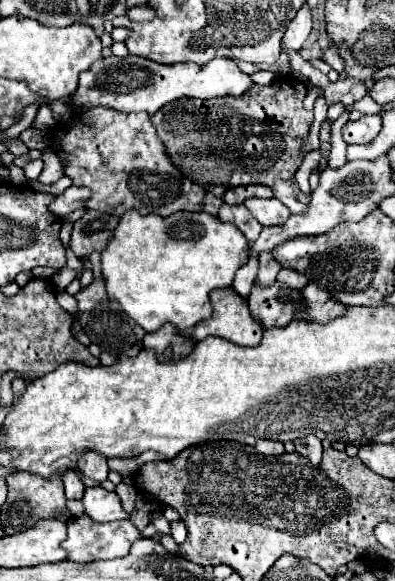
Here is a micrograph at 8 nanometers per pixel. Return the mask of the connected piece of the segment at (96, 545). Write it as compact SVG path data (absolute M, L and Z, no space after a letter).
M88 515L72 517L66 521L68 525L68 537L64 539L64 549L68 553L68 561L76 563L92 563L98 559L116 559L128 555L130 547L134 541L138 541L142 535L140 531L126 519L126 521L116 521L116 523L96 523Z

